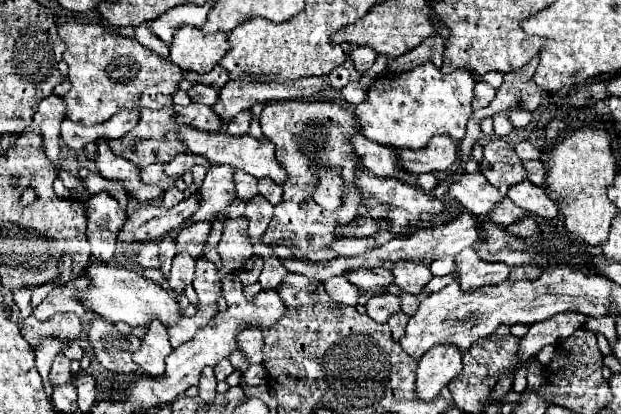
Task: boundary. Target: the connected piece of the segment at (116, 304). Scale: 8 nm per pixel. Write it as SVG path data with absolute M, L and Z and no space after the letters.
M90 262L88 268L82 274L90 280L90 286L88 286L88 290L78 292L76 298L82 302L82 306L86 310L92 310L92 312L100 314L108 322L126 322L130 326L148 326L150 320L154 320L154 318L158 318L162 324L174 324L178 318L182 318L182 312L178 310L178 302L164 288L160 288L158 284L142 278L134 270L116 268L116 266L108 266L108 264L102 264L102 262Z

